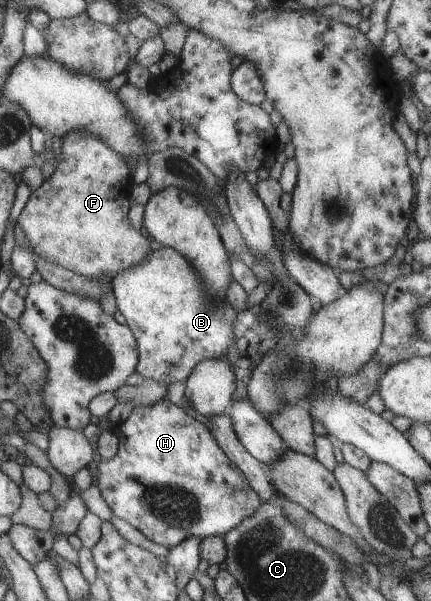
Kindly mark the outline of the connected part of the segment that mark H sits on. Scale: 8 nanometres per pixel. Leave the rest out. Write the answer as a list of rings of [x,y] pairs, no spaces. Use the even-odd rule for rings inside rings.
[[[164,398],[153,405],[134,406],[127,419],[114,429],[118,435],[118,450],[115,457],[94,465],[97,489],[113,516],[135,528],[147,540],[169,550],[187,537],[223,536],[262,503],[244,476],[237,469],[231,469],[229,459],[213,435],[201,422],[190,417],[190,411],[184,407]]]

